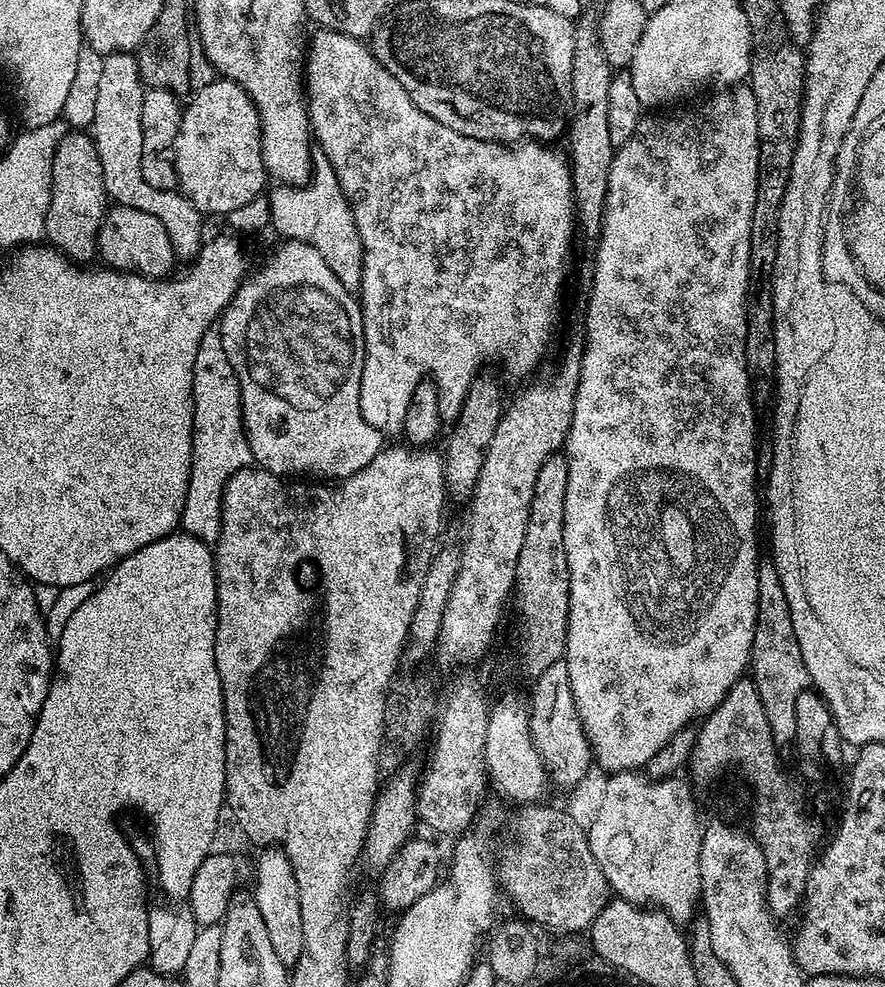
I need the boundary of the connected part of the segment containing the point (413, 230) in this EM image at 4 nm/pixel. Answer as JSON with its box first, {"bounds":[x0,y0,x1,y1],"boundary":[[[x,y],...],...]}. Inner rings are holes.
{"bounds":[304,28,577,434],"boundary":[[[320,28],[316,33],[311,33],[310,39],[306,44],[306,63],[304,66],[304,75],[306,77],[306,103],[308,106],[308,123],[314,133],[315,139],[318,141],[318,147],[325,152],[330,160],[330,165],[334,168],[334,174],[337,175],[338,182],[346,194],[346,198],[352,207],[354,214],[354,222],[358,226],[358,238],[362,242],[362,278],[358,289],[358,299],[360,302],[360,313],[362,314],[362,322],[364,323],[364,355],[367,363],[362,370],[362,382],[360,383],[360,409],[362,410],[362,418],[366,418],[366,422],[370,422],[370,426],[374,426],[381,434],[388,432],[399,433],[404,427],[404,419],[406,418],[406,410],[412,401],[414,390],[422,381],[427,378],[436,386],[438,394],[438,410],[441,417],[445,421],[455,421],[456,416],[462,410],[462,402],[466,398],[466,394],[472,385],[472,379],[481,375],[483,364],[501,364],[506,371],[512,376],[528,376],[531,377],[536,367],[543,362],[548,356],[548,351],[552,348],[552,339],[556,336],[556,327],[560,324],[560,303],[564,300],[564,283],[568,280],[568,259],[572,256],[572,231],[577,231],[576,222],[576,204],[572,200],[572,165],[569,164],[567,155],[563,151],[560,152],[556,146],[545,146],[540,142],[517,142],[510,144],[495,144],[492,140],[479,140],[478,138],[470,138],[466,134],[458,134],[458,130],[450,130],[450,126],[442,126],[442,122],[438,122],[434,118],[430,118],[430,114],[426,114],[422,110],[418,110],[418,106],[410,98],[410,94],[406,94],[406,90],[402,86],[402,82],[398,82],[398,78],[394,78],[394,74],[390,74],[390,70],[386,70],[372,53],[371,47],[364,40],[355,40],[352,36],[347,36],[341,32],[335,32],[329,28]]]}

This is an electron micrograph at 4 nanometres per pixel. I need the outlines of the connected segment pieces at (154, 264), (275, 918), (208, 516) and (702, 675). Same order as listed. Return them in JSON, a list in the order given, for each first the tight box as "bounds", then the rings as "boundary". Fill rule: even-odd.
[{"bounds":[96,204,178,278],"boundary":[[[116,204],[109,207],[104,214],[104,220],[96,235],[96,250],[101,260],[107,267],[116,269],[117,272],[137,272],[139,276],[164,278],[169,275],[172,263],[177,263],[178,257],[174,254],[174,246],[170,246],[170,234],[154,214],[146,214],[146,210],[134,210],[130,206]]]},{"bounds":[254,846,304,966],"boundary":[[[268,846],[264,852],[254,860],[254,880],[256,876],[256,890],[254,897],[258,911],[262,914],[262,921],[266,924],[267,936],[274,946],[275,954],[284,965],[291,966],[298,962],[304,949],[302,938],[302,909],[298,902],[298,882],[294,879],[294,868],[290,866],[290,858],[275,846]]]},{"bounds":[180,342,253,546],"boundary":[[[205,342],[198,346],[198,354],[194,358],[192,397],[192,469],[186,502],[180,515],[180,528],[212,546],[220,536],[220,508],[224,504],[226,482],[235,472],[253,463],[248,438],[244,434],[238,378],[219,342]]]},{"bounds":[562,82,758,773],"boundary":[[[741,82],[731,86],[721,87],[713,91],[705,104],[692,108],[689,112],[676,112],[673,116],[656,116],[660,114],[645,115],[630,134],[630,138],[615,149],[610,162],[610,180],[606,190],[606,206],[600,234],[596,244],[596,269],[592,272],[592,289],[588,292],[588,309],[584,312],[584,336],[582,343],[584,353],[580,359],[580,377],[578,388],[574,394],[574,414],[570,418],[570,430],[568,437],[564,439],[562,455],[568,467],[566,478],[566,506],[564,507],[564,525],[562,526],[562,542],[566,554],[566,566],[568,567],[568,593],[570,594],[570,606],[568,607],[568,633],[564,638],[564,658],[566,670],[570,673],[570,690],[574,694],[574,702],[578,710],[578,718],[582,724],[582,730],[586,734],[589,746],[597,765],[605,768],[605,773],[630,772],[643,769],[678,734],[678,730],[689,727],[693,722],[699,721],[715,710],[718,702],[745,675],[751,658],[751,643],[754,642],[755,618],[758,614],[758,574],[756,554],[756,476],[757,449],[756,442],[756,414],[757,409],[752,404],[751,383],[748,380],[746,368],[746,292],[748,284],[748,267],[750,266],[750,222],[753,217],[755,195],[758,194],[758,102],[754,98],[751,87]]]}]

